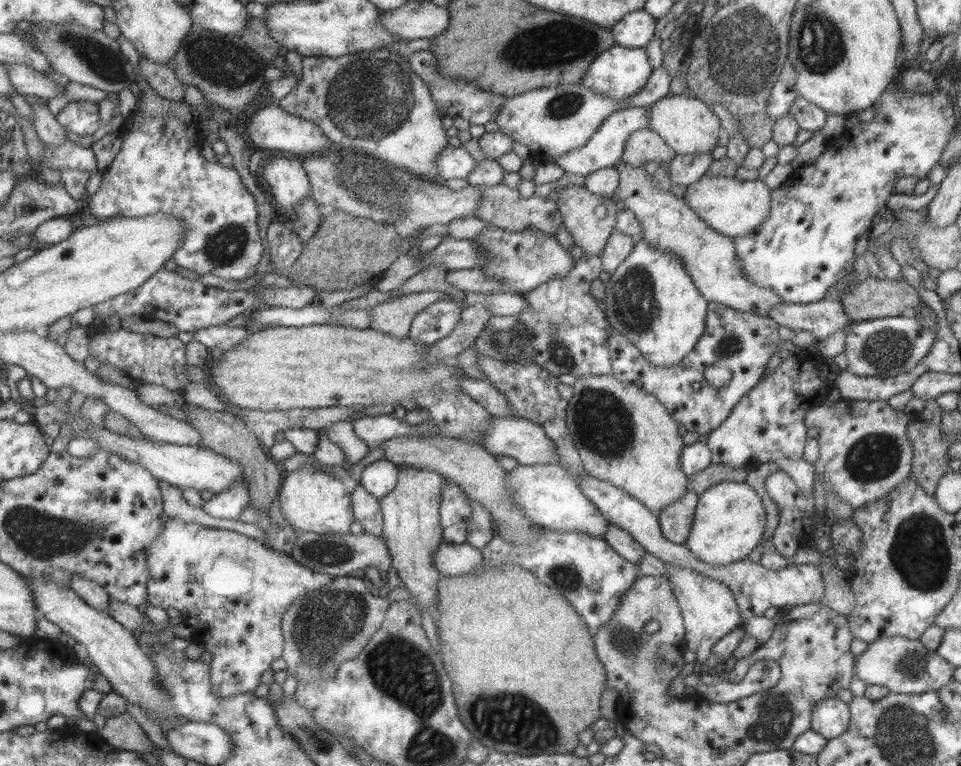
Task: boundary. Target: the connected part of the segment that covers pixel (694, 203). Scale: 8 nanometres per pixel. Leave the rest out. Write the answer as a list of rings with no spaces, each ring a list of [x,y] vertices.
[[[709,176],[698,178],[693,184],[687,185],[682,194],[684,203],[705,224],[719,234],[733,238],[749,233],[767,215],[770,205],[770,188],[759,179],[741,180],[733,177]]]

